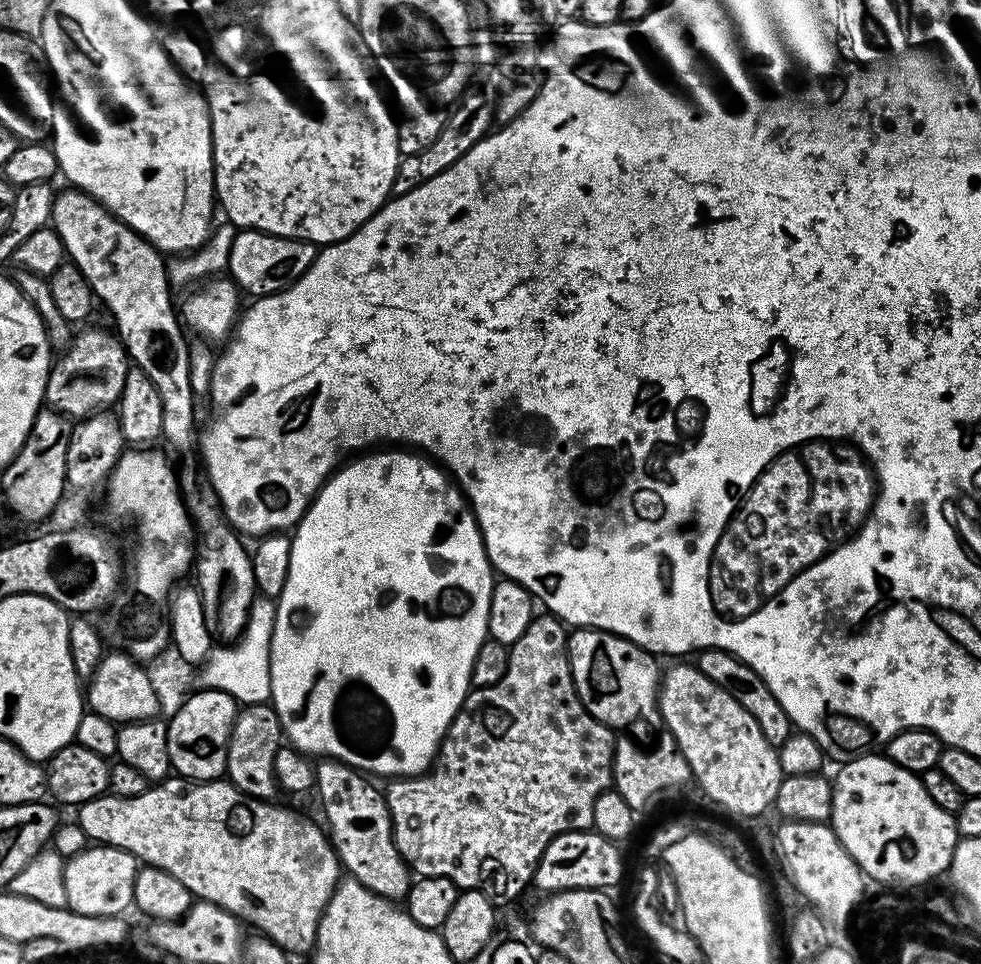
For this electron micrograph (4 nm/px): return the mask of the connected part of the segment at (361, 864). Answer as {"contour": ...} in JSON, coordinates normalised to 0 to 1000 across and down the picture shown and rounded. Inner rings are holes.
{"contour":[[[330,790],[324,797],[324,817],[330,842],[334,845],[333,862],[336,874],[343,881],[348,897],[358,912],[365,914],[383,929],[408,936],[415,930],[422,913],[418,901],[404,881],[400,868],[400,849],[396,845],[393,826],[378,813],[380,810],[364,798],[346,790]],[[376,809],[376,810],[375,810]],[[338,862],[338,863],[337,863]],[[417,909],[417,910],[416,910]]]}

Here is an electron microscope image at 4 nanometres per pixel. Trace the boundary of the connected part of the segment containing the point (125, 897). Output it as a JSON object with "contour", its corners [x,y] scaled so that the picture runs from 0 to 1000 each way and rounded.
{"contour":[[[91,878],[77,888],[68,889],[65,897],[65,919],[68,941],[85,950],[118,952],[126,941],[135,938],[135,920],[139,914],[141,893],[122,880]]]}

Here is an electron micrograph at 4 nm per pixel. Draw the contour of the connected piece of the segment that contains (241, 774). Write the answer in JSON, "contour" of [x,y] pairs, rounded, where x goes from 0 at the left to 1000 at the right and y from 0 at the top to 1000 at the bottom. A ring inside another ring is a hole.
{"contour":[[[276,729],[255,730],[244,735],[236,750],[236,765],[232,767],[231,808],[240,817],[262,830],[276,831],[283,822],[279,803],[279,782],[287,775],[285,745]]]}

